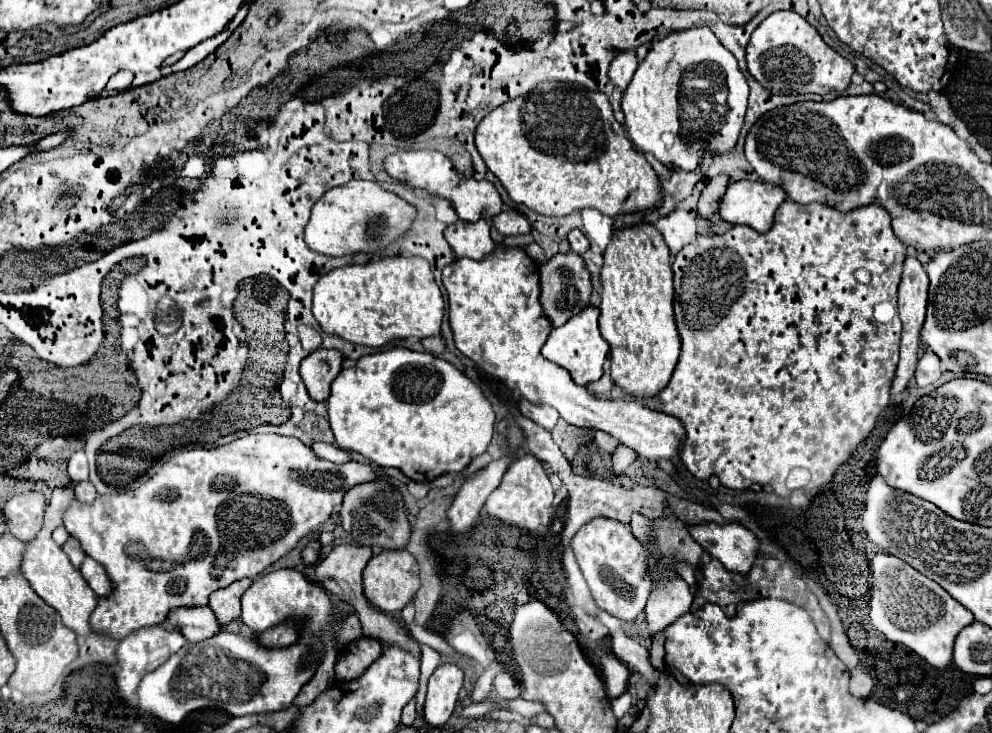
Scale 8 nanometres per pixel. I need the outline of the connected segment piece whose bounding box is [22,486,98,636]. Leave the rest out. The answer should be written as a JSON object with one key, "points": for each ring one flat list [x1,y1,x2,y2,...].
{"points":[[74,486,68,488,54,488,50,498,50,506,46,508,46,518,42,524,40,534,36,534,34,540,26,542,26,550,22,554,22,574,24,578,30,582,30,586,34,588,34,592,52,608,58,610,58,614,62,616,62,622,72,628,76,634,80,636,90,636,90,624,88,618,92,614,92,610,96,608,96,594,92,592,92,588,88,588,88,584,84,582,82,574,78,572,78,568,74,568,68,560,68,556,64,554,64,550,52,540,52,530,56,526,62,524,62,514,68,508,68,504,74,498]]}

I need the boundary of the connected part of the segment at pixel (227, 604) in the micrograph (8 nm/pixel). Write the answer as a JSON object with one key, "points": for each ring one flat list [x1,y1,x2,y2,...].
{"points":[[242,578,234,584,230,584,228,588,224,590,216,590,212,596,210,596,210,608,212,612,216,614,216,618,220,620,220,624,228,624,236,618,240,618,240,598,244,594,244,590,248,590,252,584,250,578]]}

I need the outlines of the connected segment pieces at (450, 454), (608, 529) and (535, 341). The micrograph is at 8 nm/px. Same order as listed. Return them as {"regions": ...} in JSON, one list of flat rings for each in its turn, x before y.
{"regions":[[[408,348,362,356,356,368,342,370,336,376,326,402,328,422,340,448,358,452,382,468,398,468,414,482,432,482,442,474,462,472,472,458,486,452,494,430,492,404,470,378,446,360]],[[594,518,574,534,572,548,574,548,576,562,578,562,578,566,584,574,584,580,590,588,590,594,592,594,592,600,596,602,596,606,606,610,608,614,620,618,620,620,636,620,644,612,644,606,648,602,650,588,652,588,652,578,650,578,650,572,648,572,648,552,632,536,630,528,616,522,616,520,610,520,610,518]],[[496,248,492,254,488,254,484,260,468,260,458,258,452,264,444,266,442,270,442,284,448,292,450,312,448,322,454,334,454,346,470,358,480,370,500,378,510,390,518,392,522,398,530,402,544,402,558,410,560,418,564,418,568,424,580,426,580,428,594,428,608,432,618,442,622,442,628,448,634,448,644,458,674,458,678,456,678,448,684,440,684,428,678,418,666,416,662,412,648,410,642,402,632,400,630,396,622,398,598,398,590,394,584,386,574,384,570,374,560,368,558,364,552,364,542,356,542,346,548,340,548,334,552,330,552,322,544,314,540,306,540,274,534,260,522,250,522,248]]]}

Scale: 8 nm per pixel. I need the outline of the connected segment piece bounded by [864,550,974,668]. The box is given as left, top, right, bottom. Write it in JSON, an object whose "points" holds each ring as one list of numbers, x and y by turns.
{"points":[[876,550,872,552,872,592,864,598,866,626,874,626,890,642,904,644,934,668,944,668,952,662,954,638,964,626,974,622,972,612,956,602,940,584,920,574,904,560]]}

